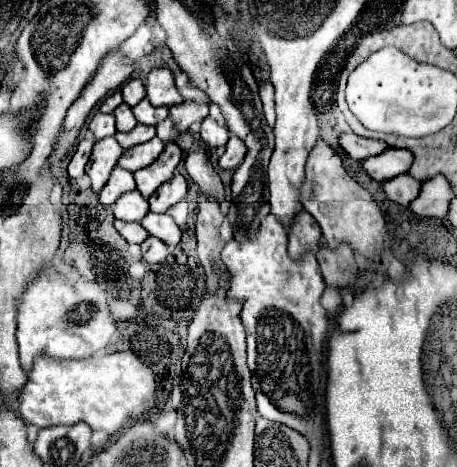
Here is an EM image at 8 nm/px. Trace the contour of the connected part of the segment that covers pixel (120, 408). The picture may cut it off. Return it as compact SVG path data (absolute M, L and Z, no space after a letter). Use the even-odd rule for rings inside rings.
M133 352L61 362L39 356L29 372L29 382L21 390L17 414L39 428L87 422L91 430L115 434L129 428L155 406L155 390L157 382L153 370Z

